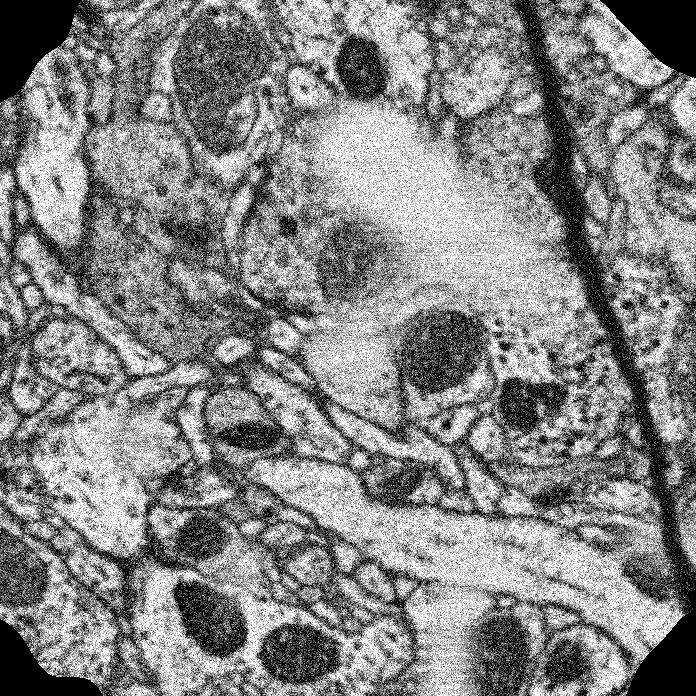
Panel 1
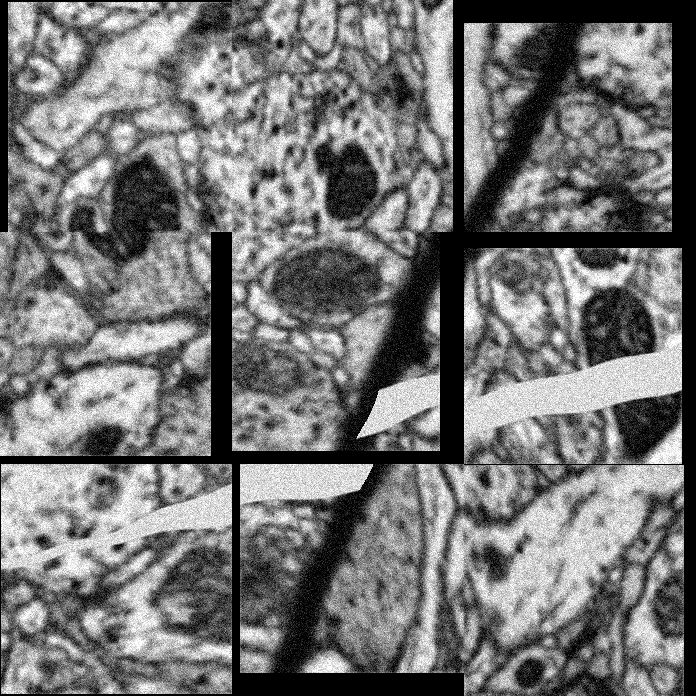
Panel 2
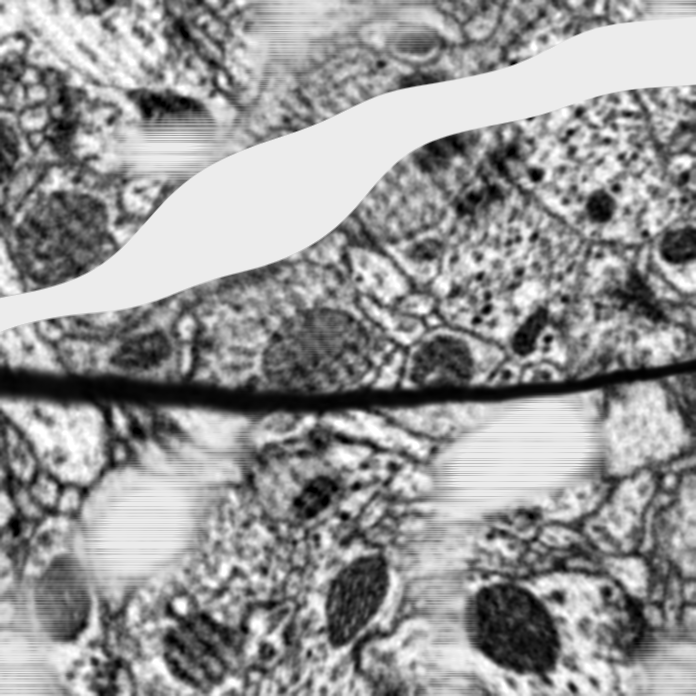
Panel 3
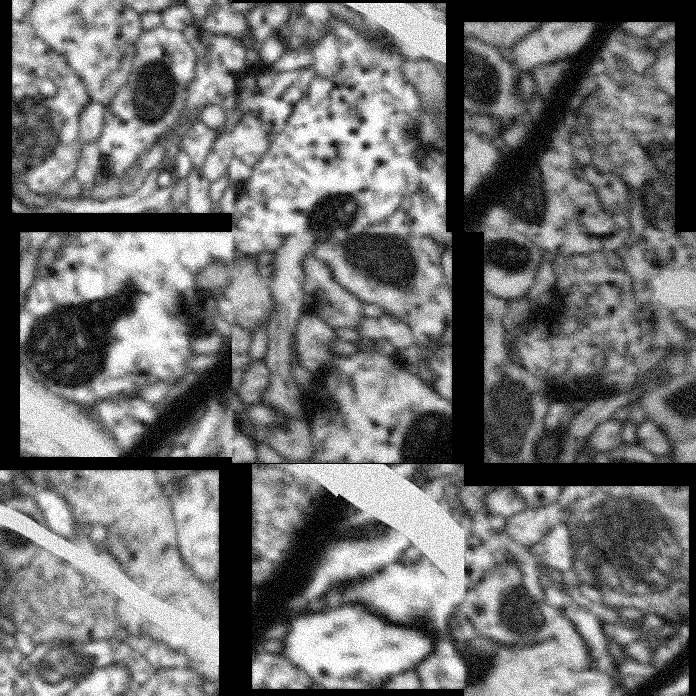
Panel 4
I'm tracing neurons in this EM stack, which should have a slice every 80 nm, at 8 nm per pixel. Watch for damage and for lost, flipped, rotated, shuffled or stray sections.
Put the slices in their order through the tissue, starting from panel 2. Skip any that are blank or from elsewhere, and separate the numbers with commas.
2, 1, 3, 4

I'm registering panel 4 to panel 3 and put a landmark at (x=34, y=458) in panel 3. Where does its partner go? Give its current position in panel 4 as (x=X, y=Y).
(x=391, y=684)

